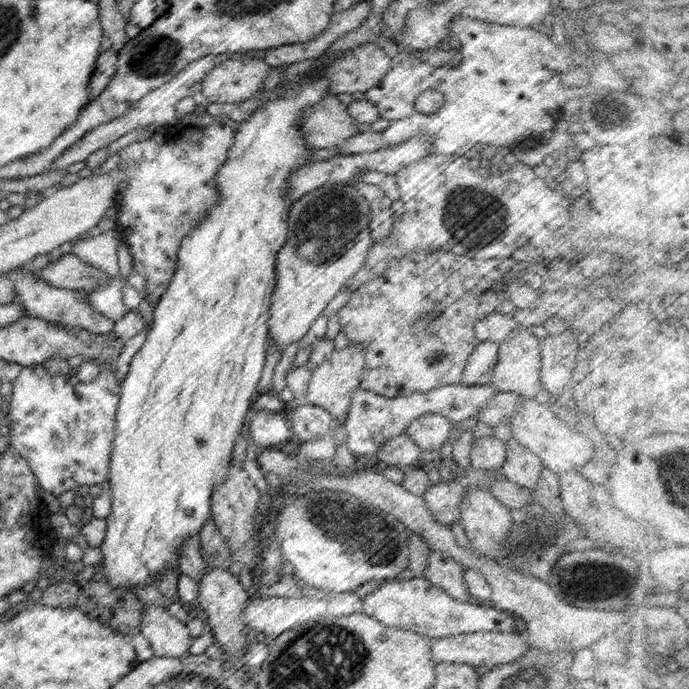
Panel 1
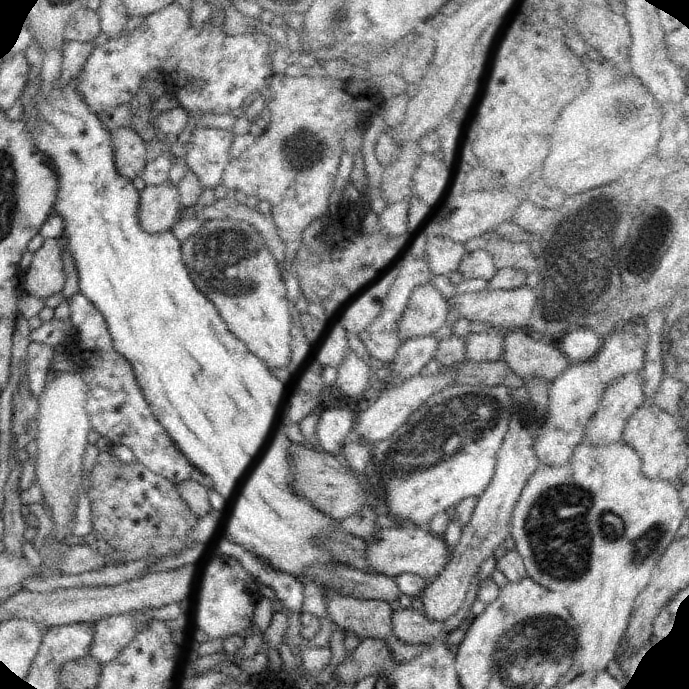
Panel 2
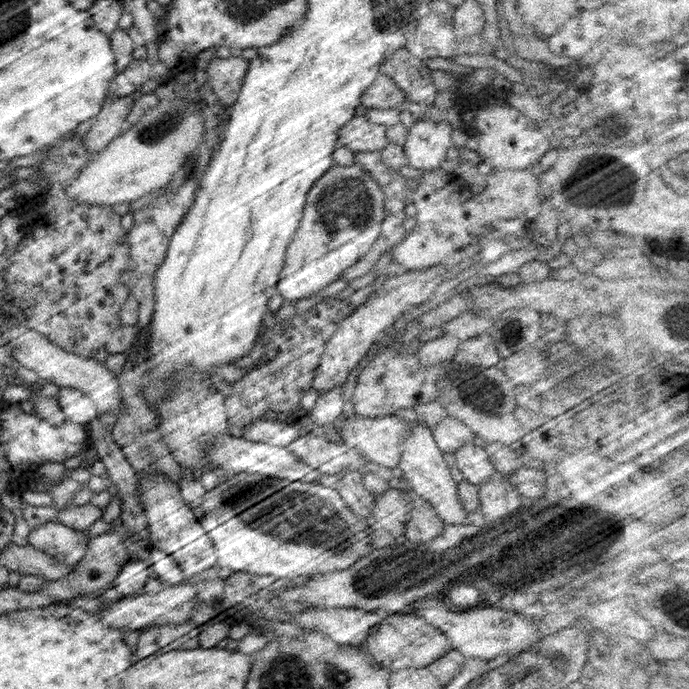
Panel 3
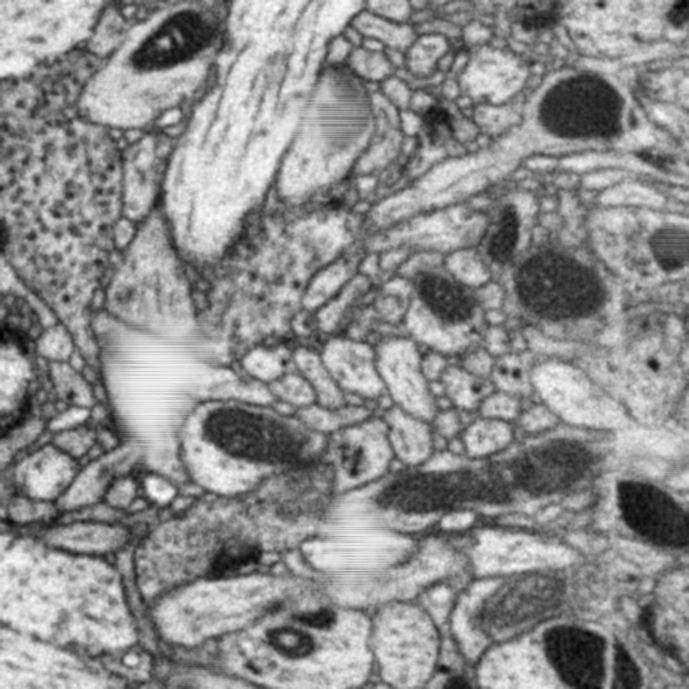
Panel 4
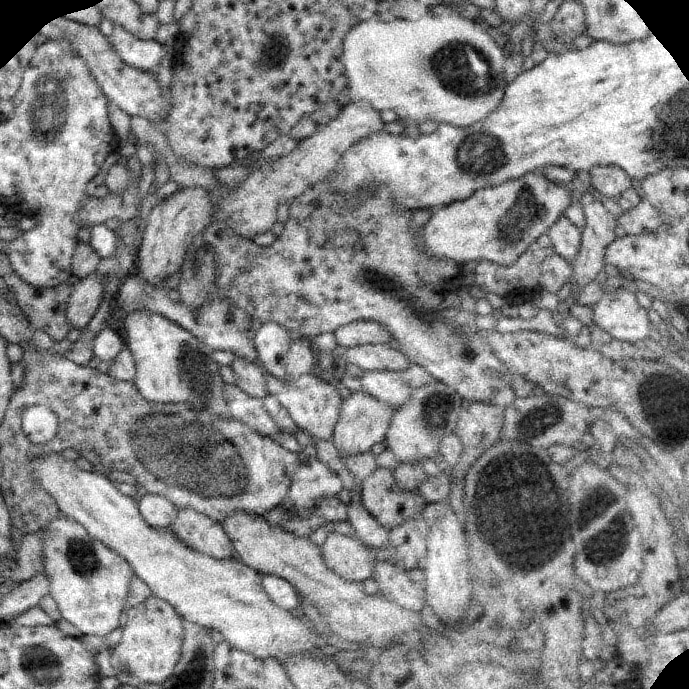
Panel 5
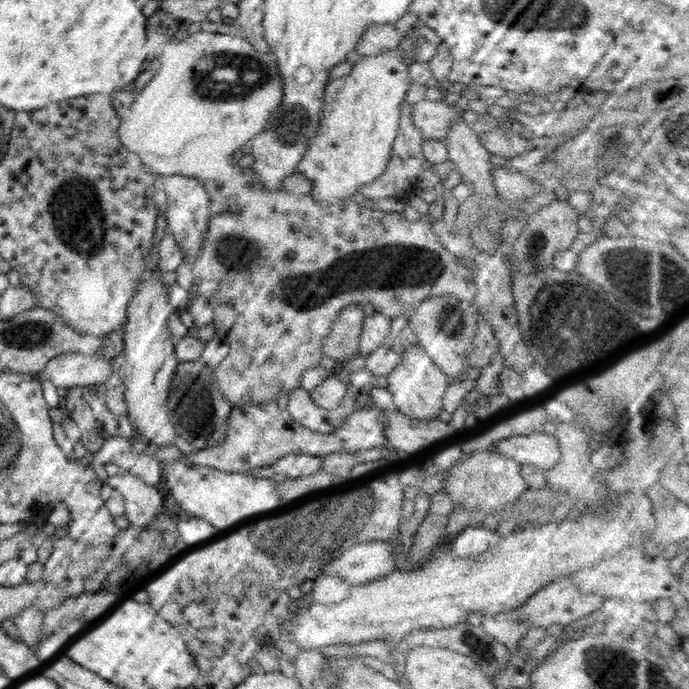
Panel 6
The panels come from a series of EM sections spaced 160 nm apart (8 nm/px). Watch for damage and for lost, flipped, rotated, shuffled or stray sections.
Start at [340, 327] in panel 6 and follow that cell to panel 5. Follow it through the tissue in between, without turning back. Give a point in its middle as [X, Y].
[354, 335]

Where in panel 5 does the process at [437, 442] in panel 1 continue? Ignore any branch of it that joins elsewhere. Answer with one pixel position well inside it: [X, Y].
[312, 404]

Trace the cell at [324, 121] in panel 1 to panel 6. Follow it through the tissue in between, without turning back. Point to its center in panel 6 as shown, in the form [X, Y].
[433, 119]

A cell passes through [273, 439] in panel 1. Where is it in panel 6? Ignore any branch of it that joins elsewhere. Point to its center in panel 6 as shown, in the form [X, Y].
[302, 408]

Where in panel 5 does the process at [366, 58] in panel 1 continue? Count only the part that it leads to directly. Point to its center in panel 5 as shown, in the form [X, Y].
[599, 234]

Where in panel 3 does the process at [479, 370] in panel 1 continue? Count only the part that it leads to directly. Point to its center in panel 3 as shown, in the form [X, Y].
[481, 351]

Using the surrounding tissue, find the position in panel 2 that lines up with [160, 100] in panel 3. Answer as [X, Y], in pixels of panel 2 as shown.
[29, 340]

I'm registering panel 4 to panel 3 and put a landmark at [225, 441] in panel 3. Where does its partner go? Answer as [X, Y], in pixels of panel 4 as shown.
[214, 369]

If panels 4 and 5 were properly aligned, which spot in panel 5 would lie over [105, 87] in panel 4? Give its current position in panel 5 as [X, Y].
[361, 39]

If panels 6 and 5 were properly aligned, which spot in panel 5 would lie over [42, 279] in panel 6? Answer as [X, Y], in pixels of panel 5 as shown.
[200, 63]

